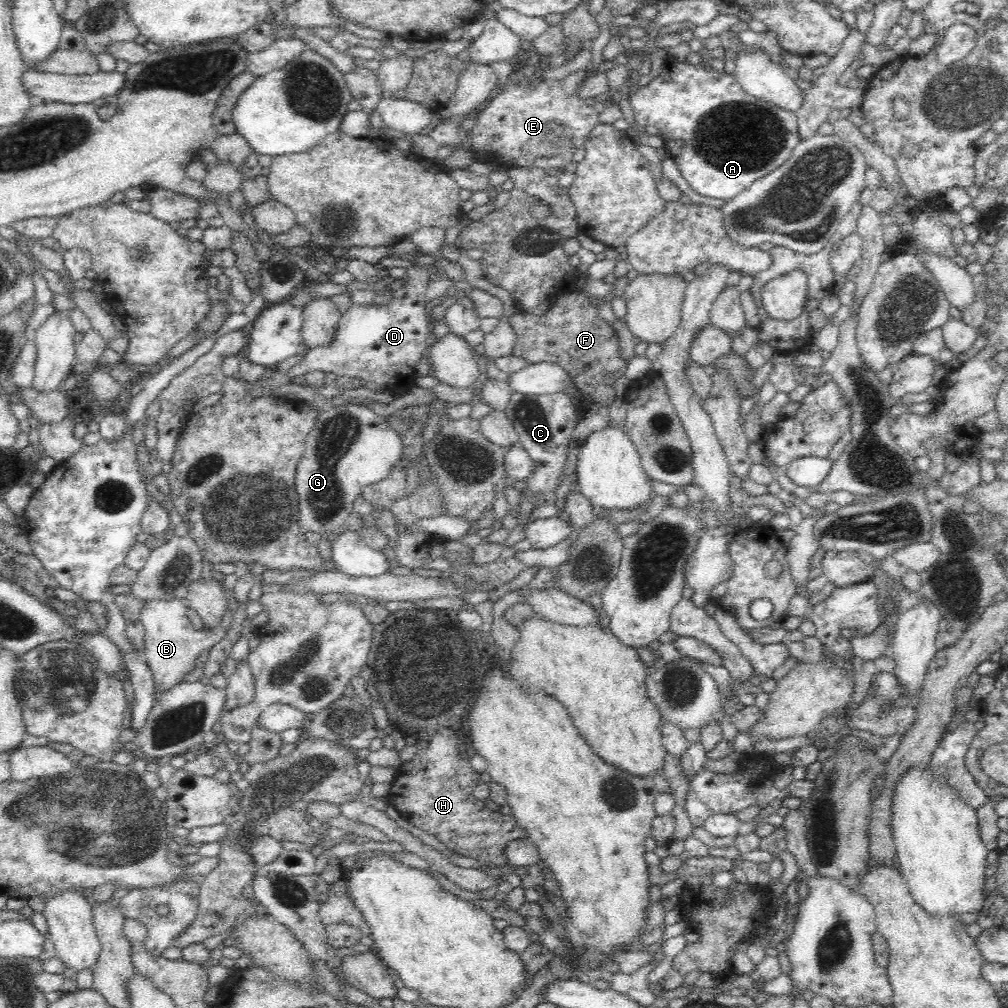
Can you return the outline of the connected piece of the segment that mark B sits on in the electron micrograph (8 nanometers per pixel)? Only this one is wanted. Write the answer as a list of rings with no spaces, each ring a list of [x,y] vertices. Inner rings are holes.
[[[180,598],[151,599],[145,602],[145,608],[140,612],[139,622],[144,625],[146,642],[142,657],[152,671],[155,693],[165,692],[182,683],[182,678],[195,668],[198,656],[214,644],[222,643],[227,636],[227,632],[219,625],[214,632],[195,630],[187,616],[188,608],[185,600]]]

